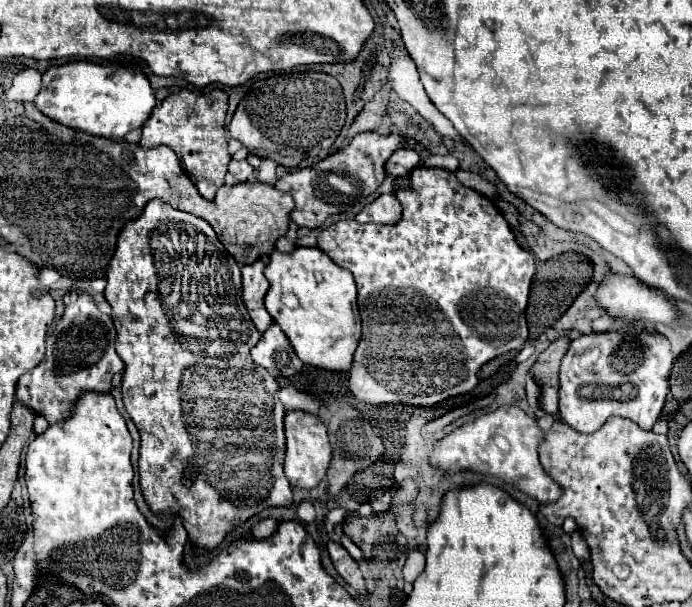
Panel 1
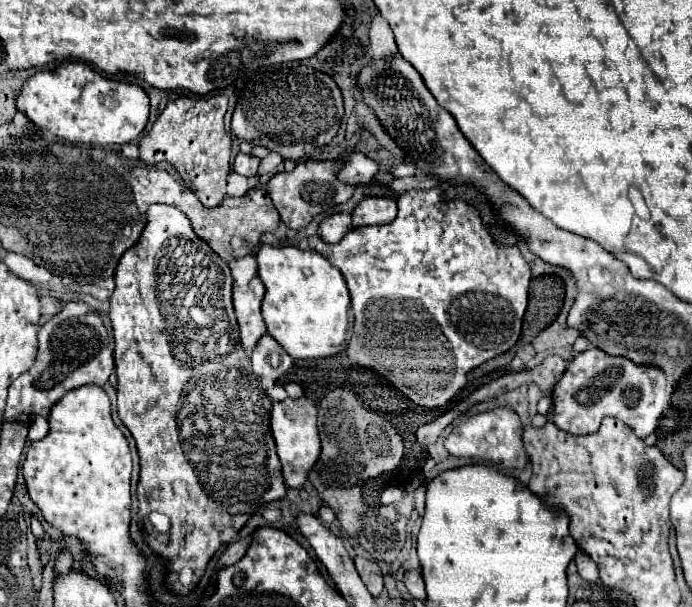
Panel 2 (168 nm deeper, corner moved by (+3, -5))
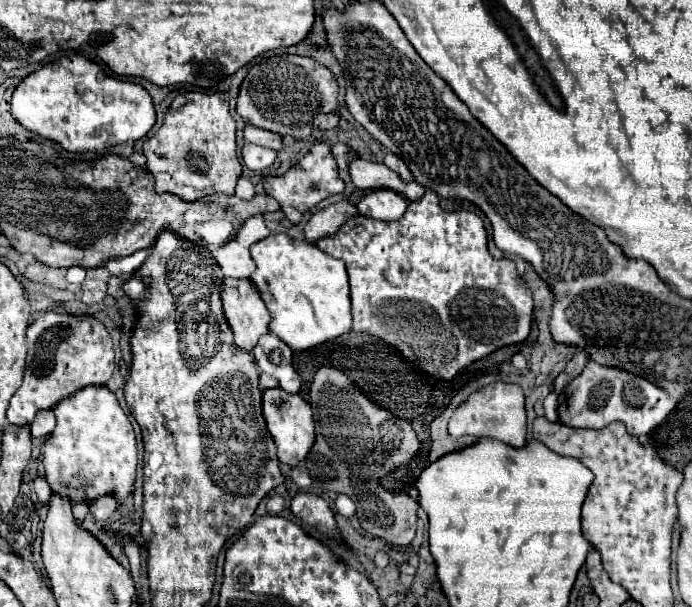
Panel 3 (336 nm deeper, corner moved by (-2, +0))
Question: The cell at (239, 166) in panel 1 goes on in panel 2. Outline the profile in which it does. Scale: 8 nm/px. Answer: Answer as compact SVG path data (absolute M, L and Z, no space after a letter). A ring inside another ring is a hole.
M238 153L234 159L234 171L244 175L244 177L254 177L258 171L258 163L260 159L254 155L246 155L246 153Z

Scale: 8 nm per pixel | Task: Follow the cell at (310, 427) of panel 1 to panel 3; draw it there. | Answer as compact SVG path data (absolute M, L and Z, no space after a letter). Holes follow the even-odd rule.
M269 388L263 394L263 416L275 440L279 462L287 466L299 466L301 462L305 462L315 442L315 420L313 420L311 404L305 402L299 394L287 394L281 388Z

